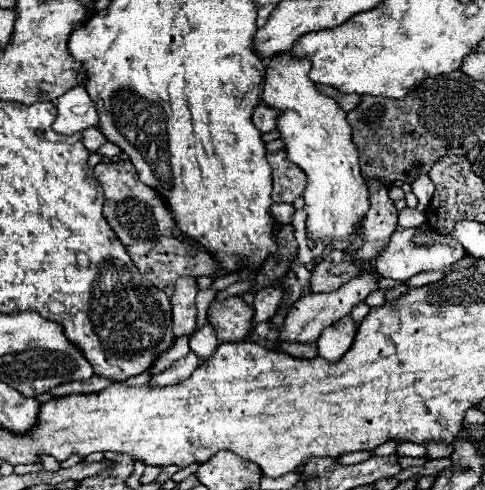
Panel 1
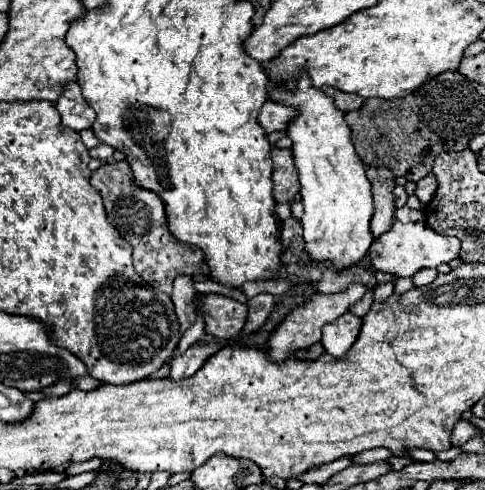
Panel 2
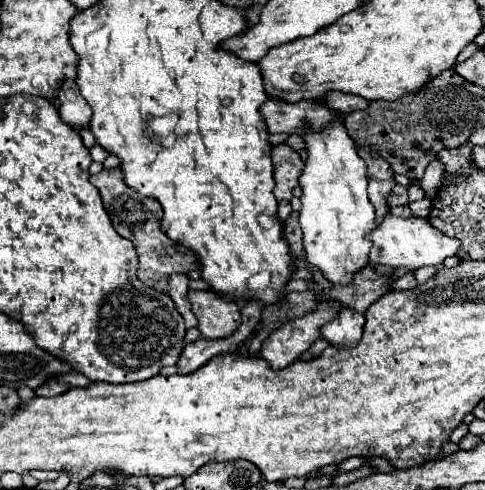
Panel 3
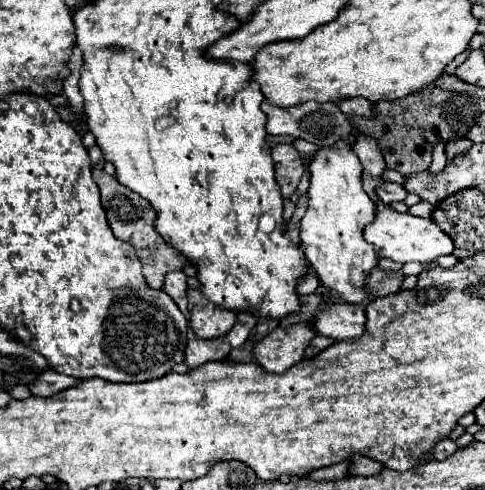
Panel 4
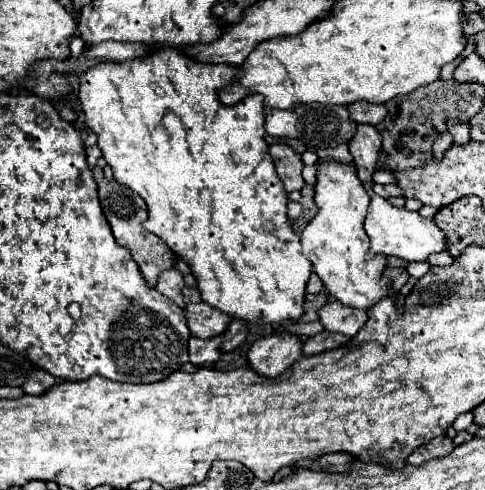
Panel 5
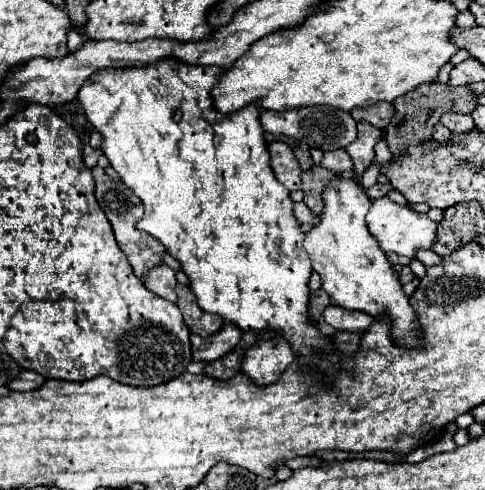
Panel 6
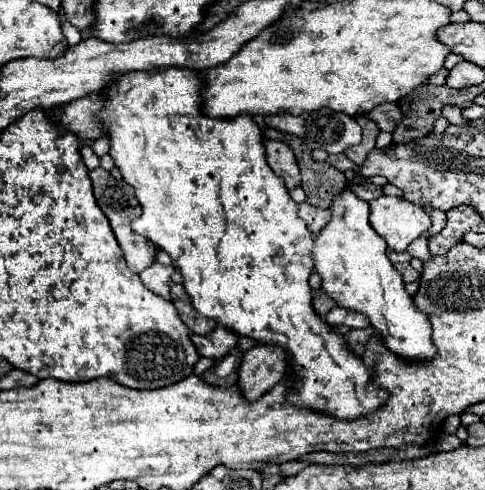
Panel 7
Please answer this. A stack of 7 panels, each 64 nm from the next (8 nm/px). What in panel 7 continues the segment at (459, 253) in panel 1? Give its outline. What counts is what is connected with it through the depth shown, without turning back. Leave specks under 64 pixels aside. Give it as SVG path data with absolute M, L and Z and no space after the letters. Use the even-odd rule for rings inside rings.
M380 196L376 200L370 202L370 226L374 228L374 232L378 236L384 238L386 246L390 250L396 250L396 252L406 252L408 246L422 238L422 236L428 236L428 230L432 226L428 214L422 210L422 206L416 206L404 198L394 198L394 196Z

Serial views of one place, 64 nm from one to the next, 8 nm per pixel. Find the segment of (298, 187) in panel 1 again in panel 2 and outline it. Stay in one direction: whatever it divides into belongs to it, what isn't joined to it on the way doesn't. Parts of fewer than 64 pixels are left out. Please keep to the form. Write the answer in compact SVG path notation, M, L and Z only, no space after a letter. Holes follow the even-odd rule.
M274 148L272 164L274 164L274 200L294 202L294 196L300 192L300 182L290 148L282 148L282 150Z

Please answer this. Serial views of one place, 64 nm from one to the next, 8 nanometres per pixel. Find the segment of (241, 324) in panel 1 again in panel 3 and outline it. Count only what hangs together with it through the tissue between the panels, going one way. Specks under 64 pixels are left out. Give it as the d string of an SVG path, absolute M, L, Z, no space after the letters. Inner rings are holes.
M192 290L190 302L204 338L226 338L242 324L242 314L236 302L220 298L216 292Z

